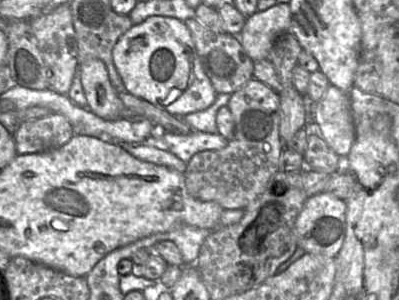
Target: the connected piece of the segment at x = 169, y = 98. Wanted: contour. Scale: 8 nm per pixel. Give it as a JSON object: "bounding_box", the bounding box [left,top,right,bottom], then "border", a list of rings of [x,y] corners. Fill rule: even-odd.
{"bounding_box":[112,17,217,116],"border":[[[148,17],[142,23],[134,24],[119,38],[112,54],[127,92],[172,115],[184,116],[205,110],[217,97],[184,21],[173,17]]]}

